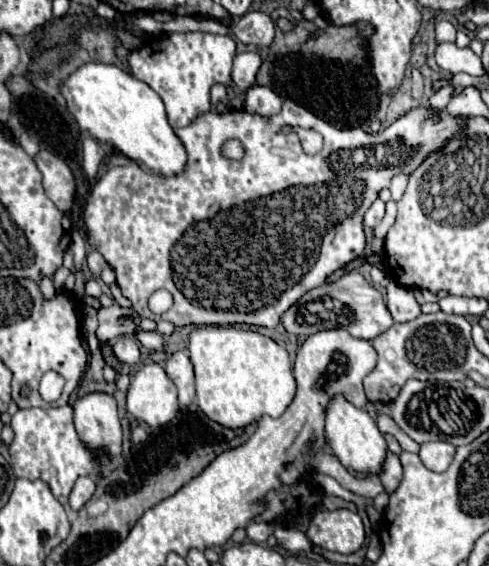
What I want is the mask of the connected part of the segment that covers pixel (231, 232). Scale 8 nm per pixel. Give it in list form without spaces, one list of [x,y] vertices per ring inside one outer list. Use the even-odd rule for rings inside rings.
[[[286,100],[282,114],[270,120],[248,114],[246,110],[230,110],[228,114],[206,112],[190,126],[176,130],[188,152],[188,176],[160,178],[130,162],[128,166],[110,168],[98,180],[84,206],[86,238],[114,268],[116,284],[122,294],[132,300],[136,310],[138,296],[134,296],[132,290],[144,290],[144,318],[158,320],[158,316],[148,310],[148,296],[158,288],[166,288],[174,296],[174,306],[160,318],[174,326],[254,324],[274,328],[296,300],[324,284],[334,270],[364,252],[366,236],[362,218],[378,192],[388,188],[396,174],[412,174],[428,154],[442,150],[452,134],[464,130],[464,122],[464,116],[450,116],[444,108],[432,110],[418,106],[400,116],[386,130],[368,134],[360,128],[334,128],[292,100]],[[284,126],[320,132],[324,136],[322,152],[316,156],[304,154],[298,136],[294,132],[284,134]],[[230,138],[238,138],[246,150],[246,156],[238,162],[220,154],[222,144]]]

